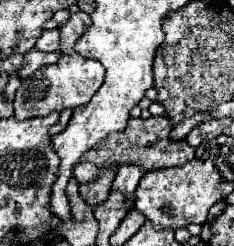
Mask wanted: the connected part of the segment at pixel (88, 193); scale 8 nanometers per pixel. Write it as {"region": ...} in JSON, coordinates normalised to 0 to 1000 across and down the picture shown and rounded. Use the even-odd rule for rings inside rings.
{"region":[[[457,675],[449,691],[432,691],[423,724],[406,724],[397,740],[363,740],[338,756],[338,789],[346,805],[380,829],[380,837],[406,837],[423,821],[449,821],[449,797],[466,789],[474,772],[474,740],[491,724],[491,699],[500,683],[491,675]]]}

